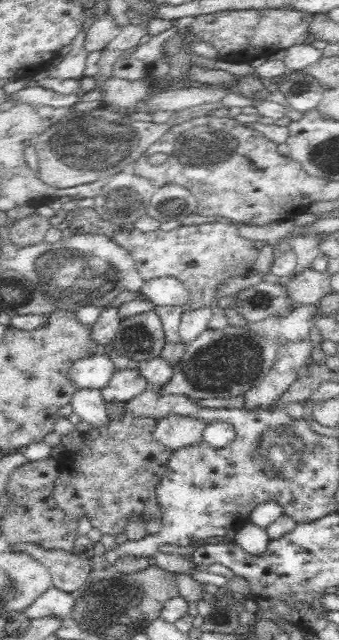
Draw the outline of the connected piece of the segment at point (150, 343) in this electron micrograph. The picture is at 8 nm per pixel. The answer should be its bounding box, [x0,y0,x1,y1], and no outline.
[110,310,164,364]

